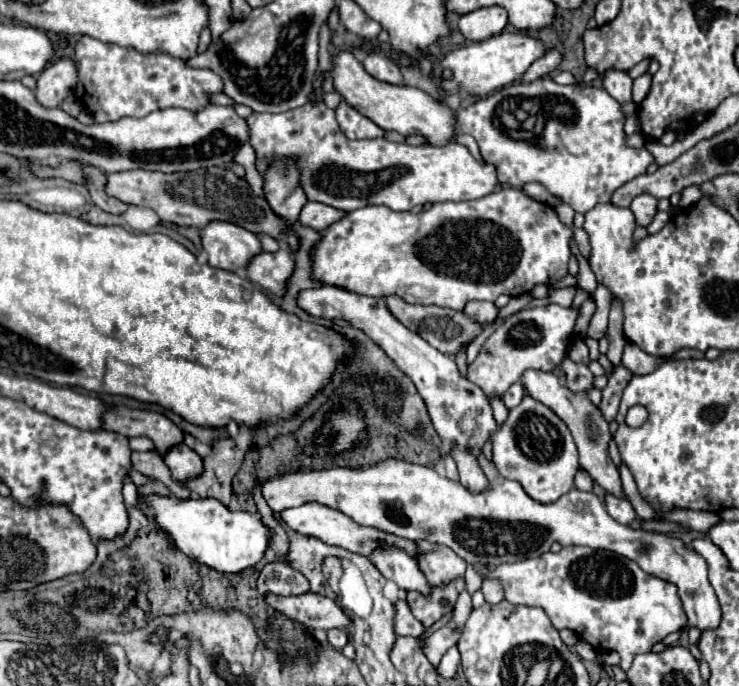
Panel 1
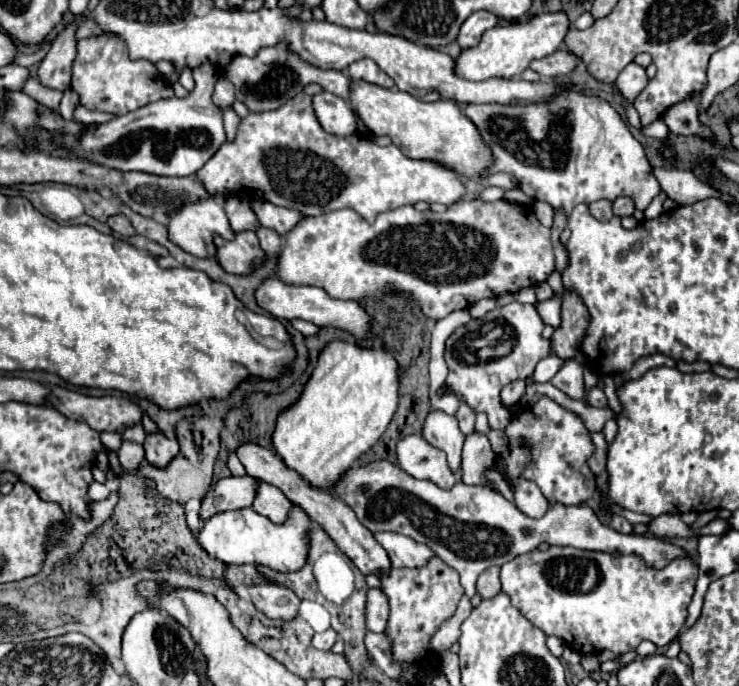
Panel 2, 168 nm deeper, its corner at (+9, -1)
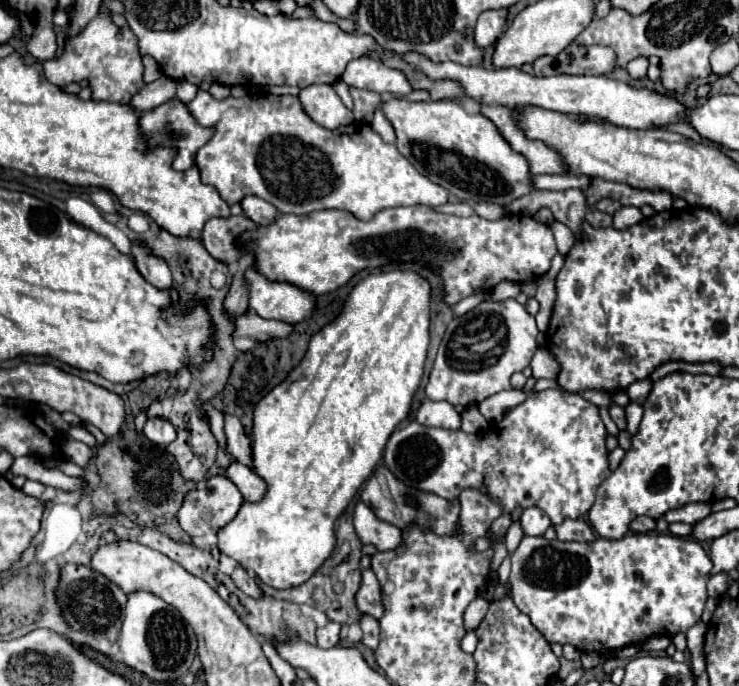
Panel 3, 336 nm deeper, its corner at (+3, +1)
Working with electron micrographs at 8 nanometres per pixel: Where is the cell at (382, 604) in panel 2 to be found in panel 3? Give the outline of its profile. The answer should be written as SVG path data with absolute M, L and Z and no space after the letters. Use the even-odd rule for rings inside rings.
M363 570L361 588L355 594L355 604L361 614L371 614L375 618L381 618L381 588L377 584L377 576L373 576L371 570Z

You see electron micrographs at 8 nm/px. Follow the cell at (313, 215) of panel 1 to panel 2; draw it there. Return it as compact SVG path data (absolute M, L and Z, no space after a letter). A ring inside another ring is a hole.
M255 200L255 202L251 202L251 208L255 210L261 226L273 228L281 236L287 234L289 230L293 230L305 218L295 208L281 208L281 206L275 206L275 204L267 202L267 200Z

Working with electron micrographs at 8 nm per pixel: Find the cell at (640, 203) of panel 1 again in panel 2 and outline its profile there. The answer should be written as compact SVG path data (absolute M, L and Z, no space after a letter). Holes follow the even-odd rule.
M621 196L621 198L613 200L613 214L617 214L617 216L633 216L633 212L635 212L633 198Z

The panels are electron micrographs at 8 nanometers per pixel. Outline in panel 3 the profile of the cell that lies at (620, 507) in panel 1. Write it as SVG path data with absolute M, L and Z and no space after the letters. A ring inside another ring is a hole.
M637 516L633 522L631 522L631 530L633 532L653 532L655 530L655 520L651 520L649 516Z

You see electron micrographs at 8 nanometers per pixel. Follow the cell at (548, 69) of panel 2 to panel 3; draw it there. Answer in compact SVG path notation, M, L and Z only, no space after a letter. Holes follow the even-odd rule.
M569 44L559 56L541 56L533 62L535 76L607 76L617 68L617 56L609 46Z

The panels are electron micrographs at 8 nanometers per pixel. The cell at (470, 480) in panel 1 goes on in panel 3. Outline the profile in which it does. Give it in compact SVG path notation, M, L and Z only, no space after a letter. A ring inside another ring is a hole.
M425 400L415 412L415 420L425 426L437 428L461 428L461 416L449 402Z

